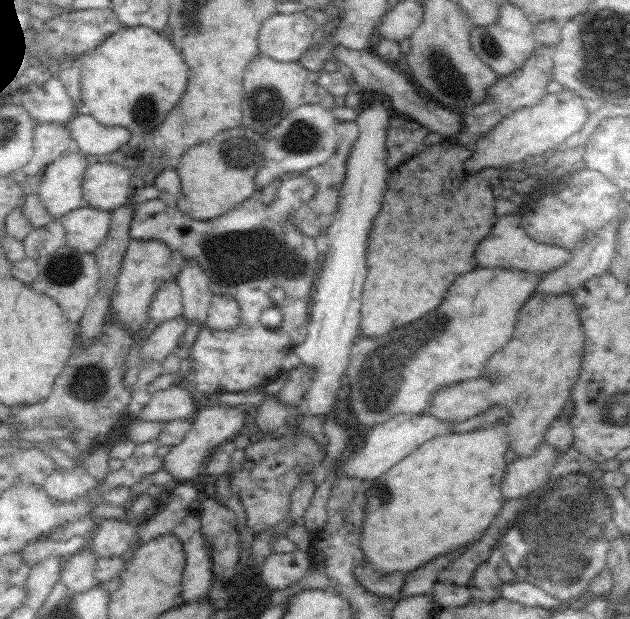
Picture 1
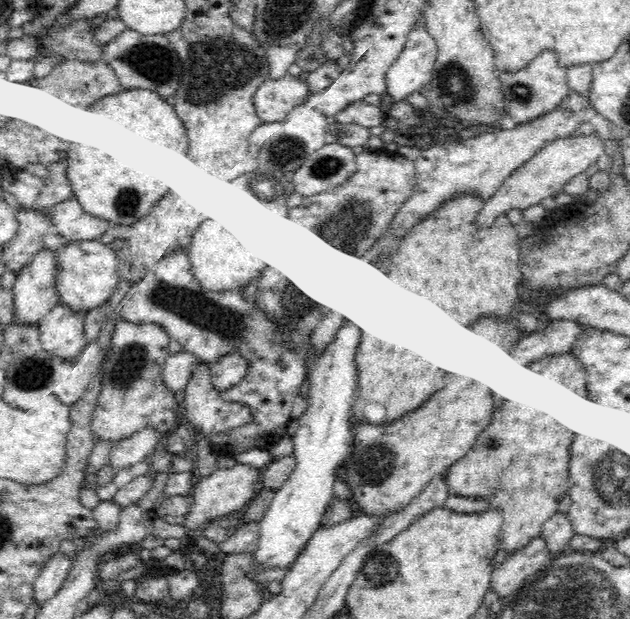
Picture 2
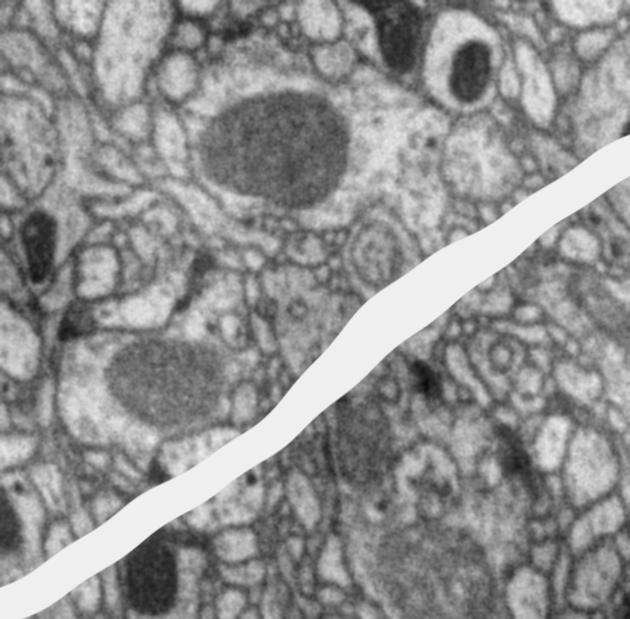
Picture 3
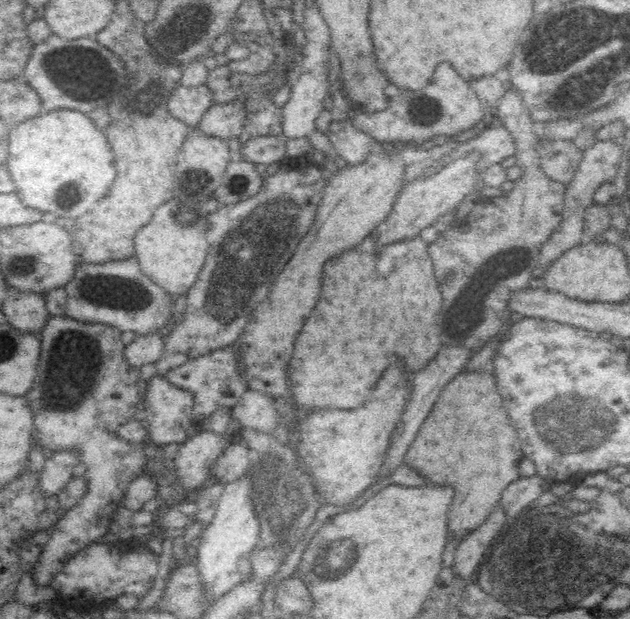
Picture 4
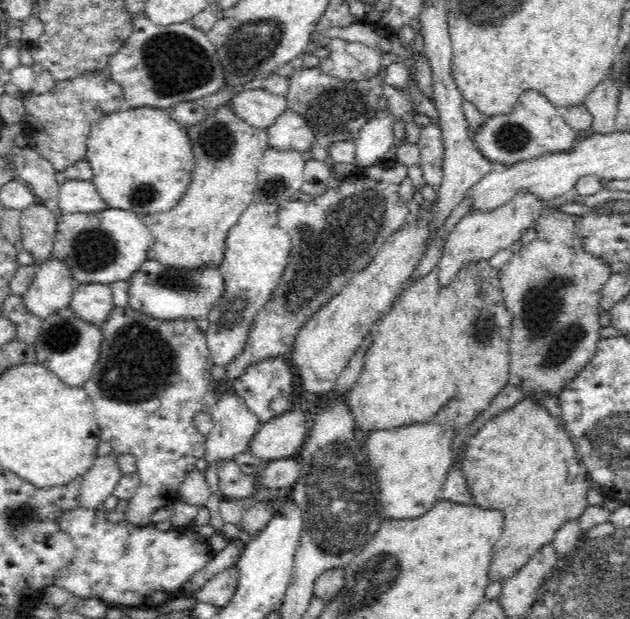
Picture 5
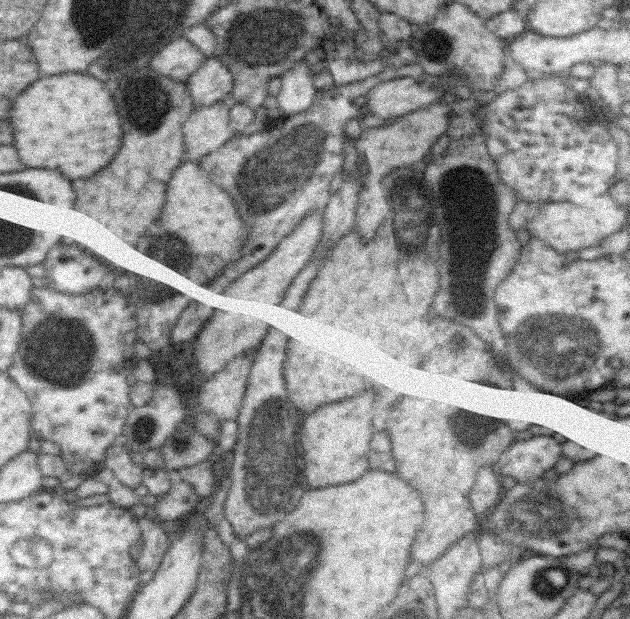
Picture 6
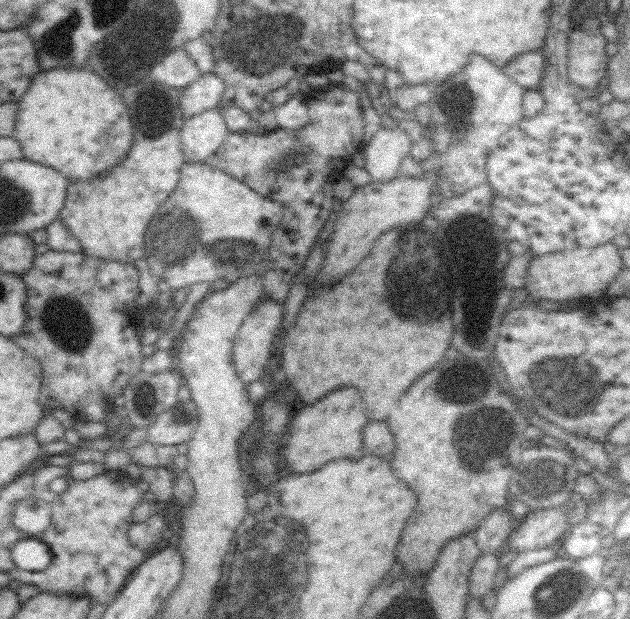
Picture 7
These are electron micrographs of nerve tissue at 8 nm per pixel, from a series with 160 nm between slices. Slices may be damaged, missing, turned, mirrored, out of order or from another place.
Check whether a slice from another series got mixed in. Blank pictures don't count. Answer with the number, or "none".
3

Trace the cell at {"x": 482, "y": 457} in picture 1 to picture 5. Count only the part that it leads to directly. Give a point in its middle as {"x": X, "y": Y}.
{"x": 441, "y": 560}

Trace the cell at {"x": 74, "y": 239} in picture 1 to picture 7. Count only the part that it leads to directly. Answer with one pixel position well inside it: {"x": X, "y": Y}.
{"x": 15, "y": 254}

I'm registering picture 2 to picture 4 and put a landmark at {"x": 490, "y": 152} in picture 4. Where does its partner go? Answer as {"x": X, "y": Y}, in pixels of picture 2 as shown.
{"x": 583, "y": 152}

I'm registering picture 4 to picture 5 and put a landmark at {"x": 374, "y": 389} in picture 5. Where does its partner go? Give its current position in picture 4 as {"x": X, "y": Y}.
{"x": 308, "y": 385}

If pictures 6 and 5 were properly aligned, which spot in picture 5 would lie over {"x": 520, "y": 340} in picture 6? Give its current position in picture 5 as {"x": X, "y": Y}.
{"x": 592, "y": 437}

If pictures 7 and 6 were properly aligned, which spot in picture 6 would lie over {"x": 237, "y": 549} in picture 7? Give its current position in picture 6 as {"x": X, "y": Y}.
{"x": 237, "y": 575}

